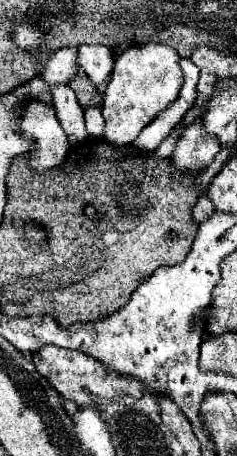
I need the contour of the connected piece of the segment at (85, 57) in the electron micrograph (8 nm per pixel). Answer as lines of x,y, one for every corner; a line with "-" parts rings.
79,46
77,64
85,70
89,80
99,86
109,78
113,68
113,52
106,46

